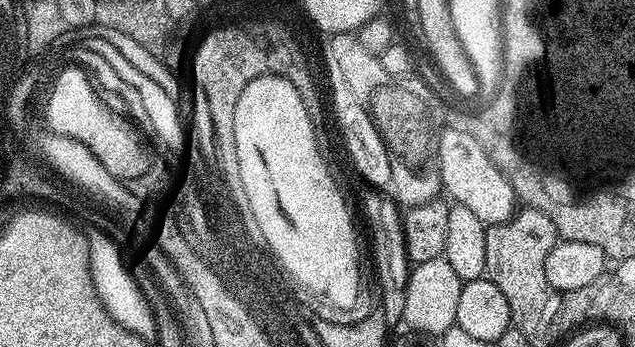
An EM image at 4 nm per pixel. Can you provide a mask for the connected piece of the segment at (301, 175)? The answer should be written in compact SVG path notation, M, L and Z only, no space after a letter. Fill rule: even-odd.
M266 73L255 77L243 89L239 96L239 105L234 113L235 125L235 149L239 149L239 177L243 177L243 186L247 189L248 200L251 203L251 210L255 213L255 218L259 221L259 226L264 230L264 236L273 250L273 255L280 263L281 270L294 284L306 287L309 295L318 295L330 301L331 305L346 309L350 305L355 305L362 298L361 295L361 271L357 268L357 235L353 232L353 219L349 216L349 207L345 204L345 199L341 196L341 191L337 188L337 183L333 180L333 175L329 172L329 167L325 164L322 148L317 145L317 138L311 125L311 117L307 117L307 105L303 105L303 97L299 97L299 89L291 85L281 75Z

